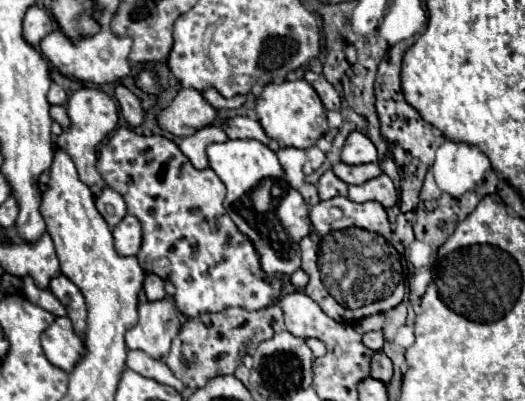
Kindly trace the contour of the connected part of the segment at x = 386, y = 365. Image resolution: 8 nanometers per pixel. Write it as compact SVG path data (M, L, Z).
M382 350L374 352L370 368L372 368L372 376L380 376L380 380L384 380L384 384L390 382L390 378L392 378L392 360Z

